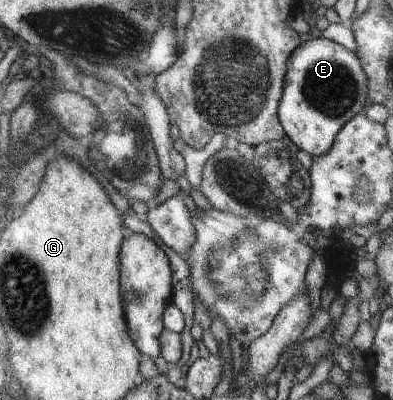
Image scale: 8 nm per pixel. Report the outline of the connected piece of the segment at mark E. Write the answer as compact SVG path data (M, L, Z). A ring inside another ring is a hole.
M319 37L300 43L289 56L286 65L282 96L278 103L277 119L283 134L292 142L294 150L306 152L311 158L330 150L338 131L357 115L367 98L367 80L354 51L349 51L334 41Z

